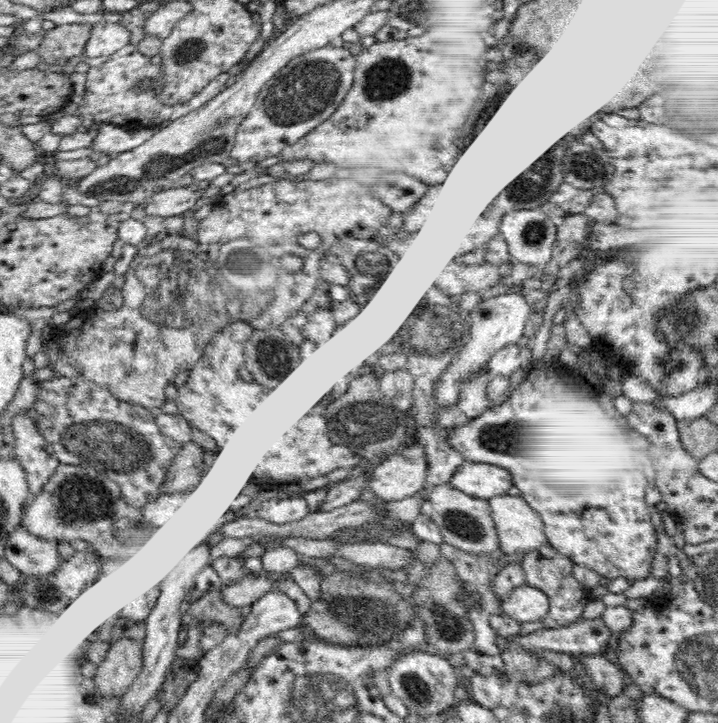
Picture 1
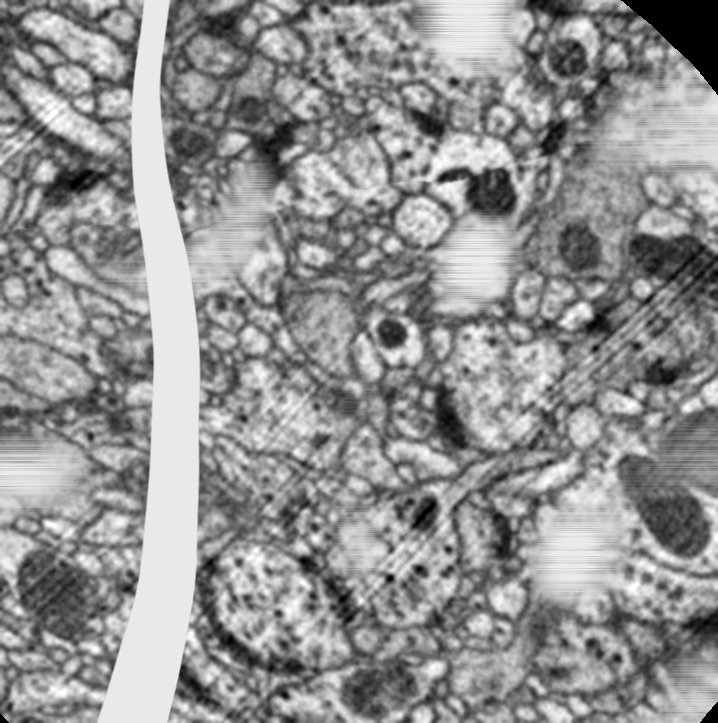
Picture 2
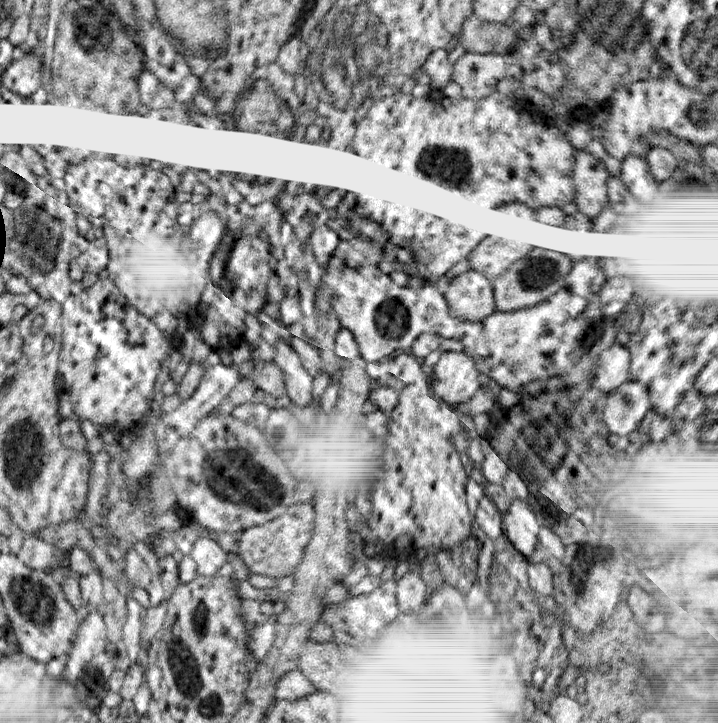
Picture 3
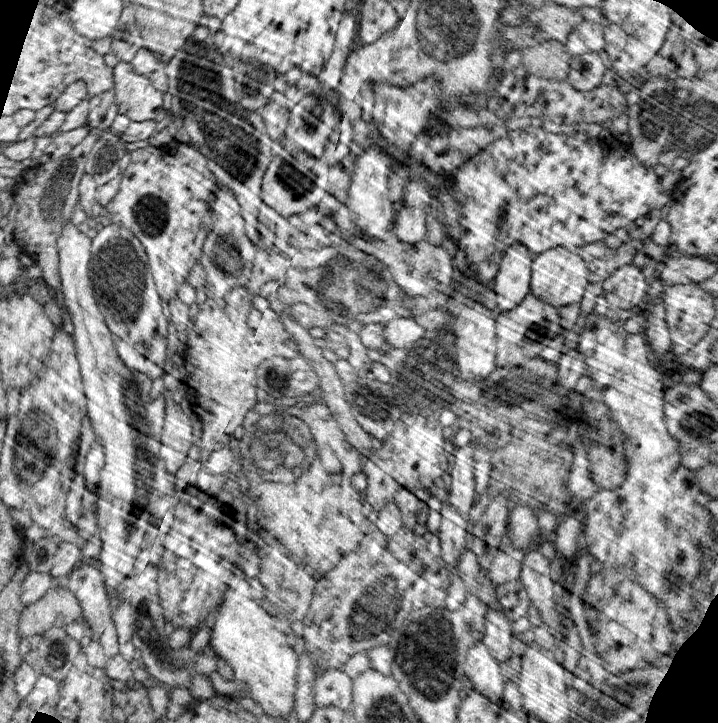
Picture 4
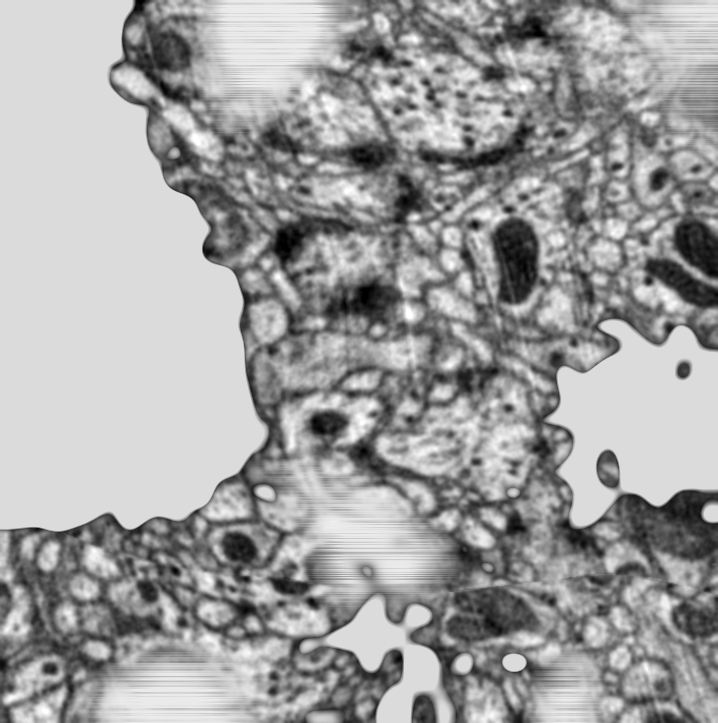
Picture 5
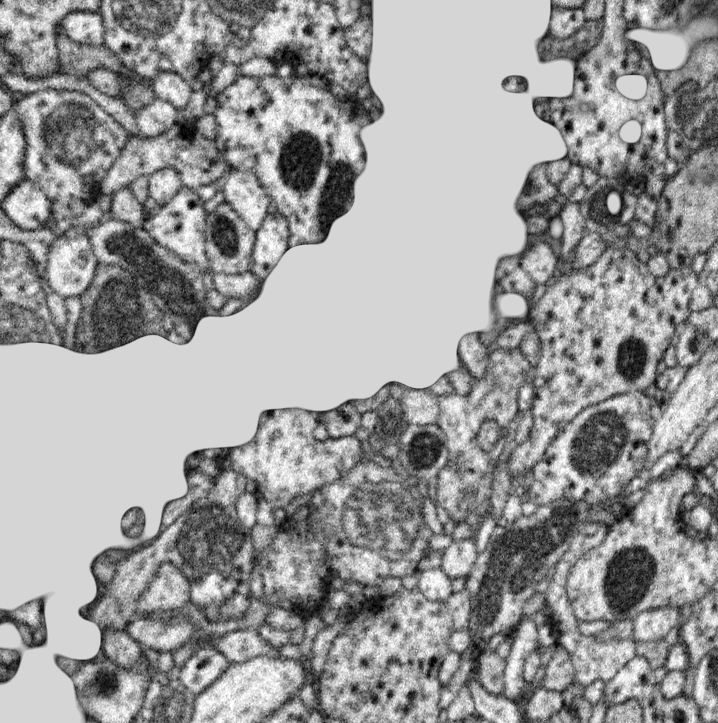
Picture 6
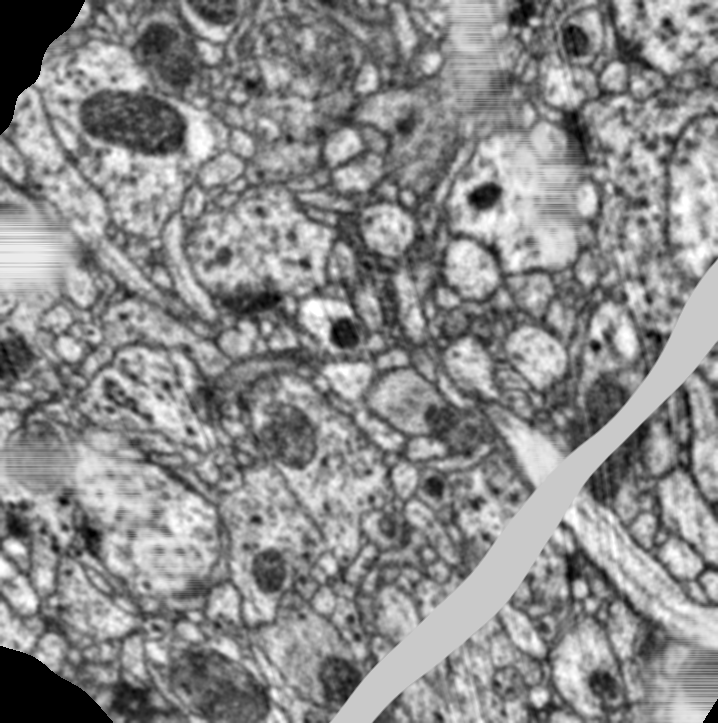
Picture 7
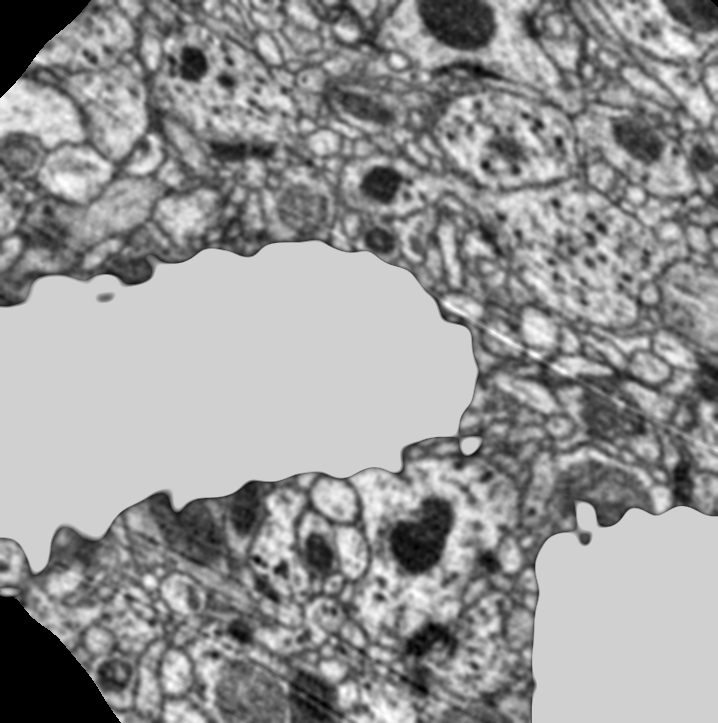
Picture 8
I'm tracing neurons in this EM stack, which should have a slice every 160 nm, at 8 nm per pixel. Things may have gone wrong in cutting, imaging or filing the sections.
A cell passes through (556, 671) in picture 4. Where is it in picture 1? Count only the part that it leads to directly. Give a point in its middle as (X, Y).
(115, 675)

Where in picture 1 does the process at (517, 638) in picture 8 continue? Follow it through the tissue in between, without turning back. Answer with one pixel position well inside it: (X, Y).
(701, 437)

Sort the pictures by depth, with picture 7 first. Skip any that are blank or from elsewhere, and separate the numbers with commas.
7, 2, 5, 3, 8, 6, 1, 4

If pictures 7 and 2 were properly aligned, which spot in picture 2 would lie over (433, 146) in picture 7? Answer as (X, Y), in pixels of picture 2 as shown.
(557, 237)

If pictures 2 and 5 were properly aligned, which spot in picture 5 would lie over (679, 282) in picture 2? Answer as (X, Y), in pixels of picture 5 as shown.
(510, 594)

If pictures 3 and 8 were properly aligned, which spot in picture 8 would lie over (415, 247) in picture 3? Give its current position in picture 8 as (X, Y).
(396, 479)

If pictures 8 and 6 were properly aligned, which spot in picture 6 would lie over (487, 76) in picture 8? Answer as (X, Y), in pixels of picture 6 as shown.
(619, 518)

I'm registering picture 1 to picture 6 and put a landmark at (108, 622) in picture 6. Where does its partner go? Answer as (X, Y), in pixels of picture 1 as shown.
(32, 540)

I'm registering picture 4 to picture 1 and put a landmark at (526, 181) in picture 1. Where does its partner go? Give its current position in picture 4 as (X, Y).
(234, 161)

